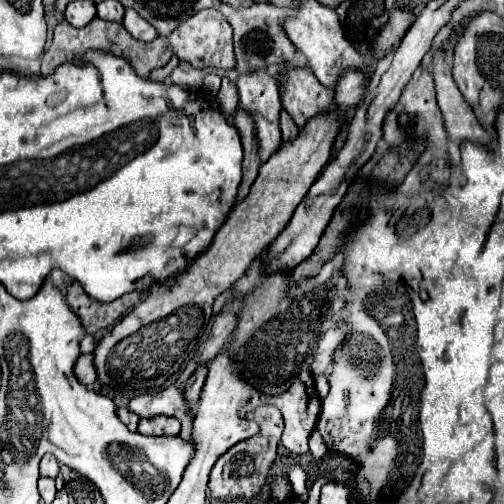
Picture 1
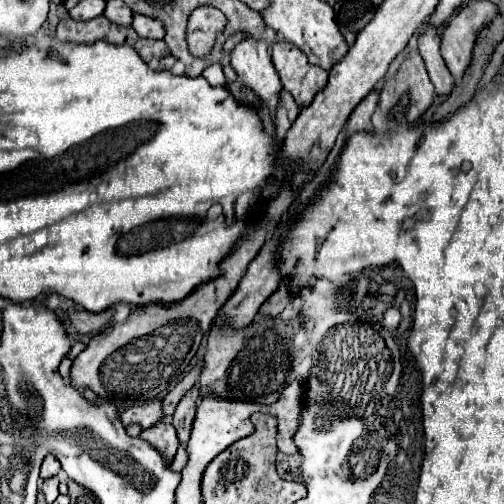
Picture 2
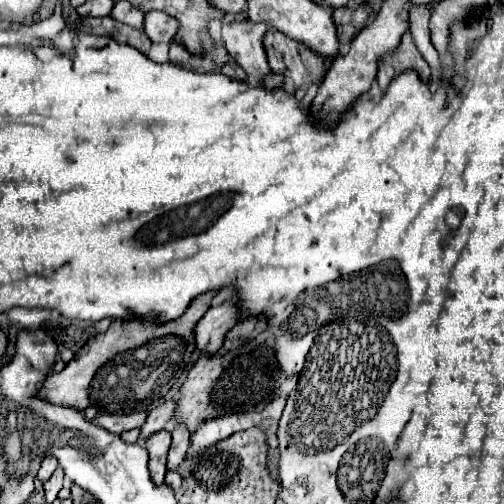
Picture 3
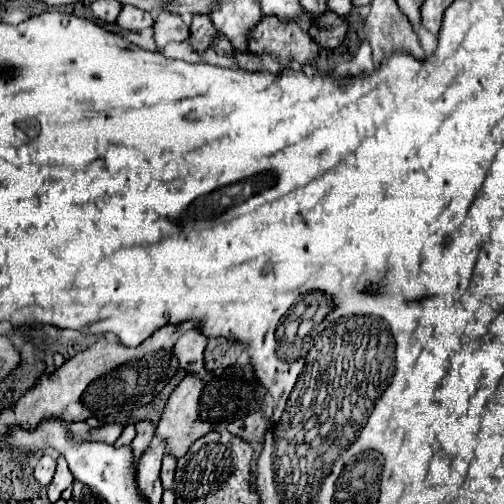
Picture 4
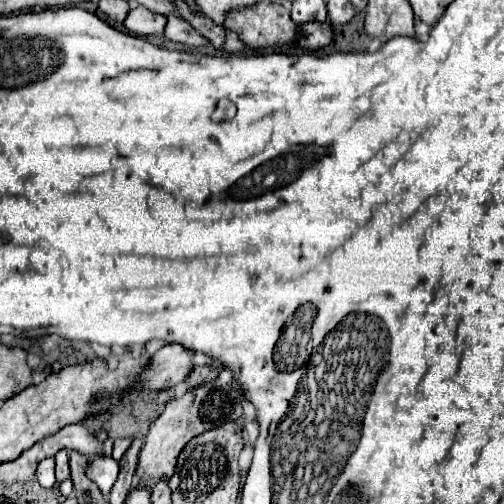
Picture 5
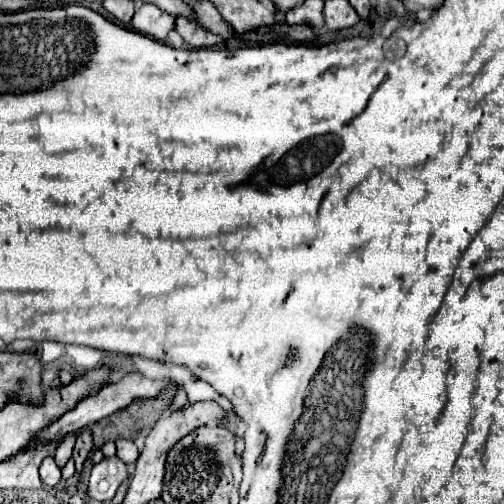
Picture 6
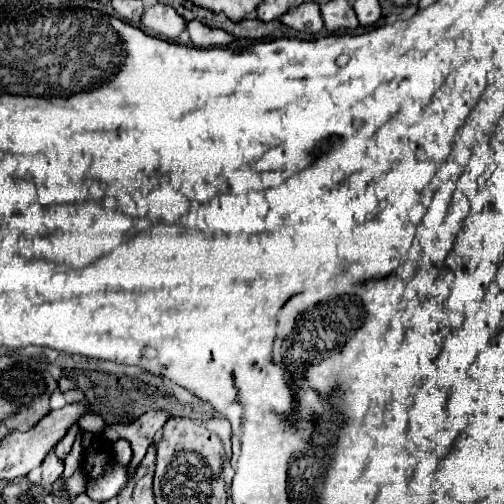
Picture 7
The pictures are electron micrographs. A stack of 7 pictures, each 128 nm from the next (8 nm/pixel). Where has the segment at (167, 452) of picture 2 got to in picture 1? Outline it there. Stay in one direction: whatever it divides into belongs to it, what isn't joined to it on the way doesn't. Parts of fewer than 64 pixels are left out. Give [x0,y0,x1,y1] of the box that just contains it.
[138,416,180,436]

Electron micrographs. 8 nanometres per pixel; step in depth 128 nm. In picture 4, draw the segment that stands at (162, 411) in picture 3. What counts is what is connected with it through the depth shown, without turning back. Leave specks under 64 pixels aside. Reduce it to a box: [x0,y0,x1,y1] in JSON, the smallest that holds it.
[132,422,156,460]

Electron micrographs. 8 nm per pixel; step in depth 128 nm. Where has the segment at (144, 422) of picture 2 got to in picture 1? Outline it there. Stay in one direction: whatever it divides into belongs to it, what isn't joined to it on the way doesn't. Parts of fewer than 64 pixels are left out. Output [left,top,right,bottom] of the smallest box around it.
[128,386,194,440]

